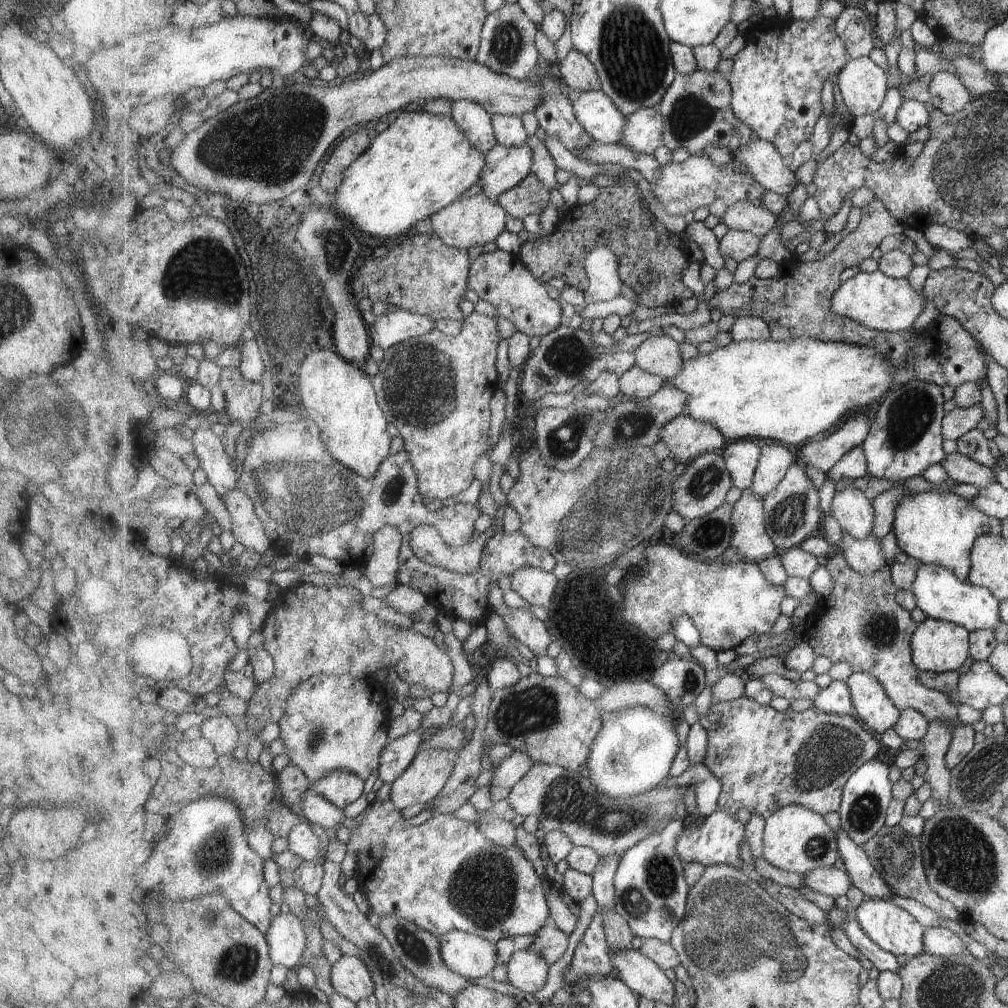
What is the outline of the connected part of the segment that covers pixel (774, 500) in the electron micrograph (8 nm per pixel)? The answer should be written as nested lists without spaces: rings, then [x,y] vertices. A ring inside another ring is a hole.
[[[793,464],[783,481],[764,499],[768,534],[776,545],[777,552],[787,552],[800,547],[804,540],[821,528],[824,513],[820,508],[820,490],[807,474],[805,465]]]

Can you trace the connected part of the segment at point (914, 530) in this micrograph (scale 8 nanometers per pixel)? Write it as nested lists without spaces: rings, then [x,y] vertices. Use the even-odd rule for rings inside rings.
[[[951,491],[915,493],[903,499],[896,511],[894,534],[899,550],[922,564],[943,566],[961,581],[968,581],[972,572],[972,551],[982,535],[1002,535],[1002,521],[987,516],[971,501]]]

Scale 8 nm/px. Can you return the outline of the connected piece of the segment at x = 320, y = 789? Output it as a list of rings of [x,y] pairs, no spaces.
[[[336,771],[313,784],[313,789],[341,809],[363,796],[365,782],[348,771]]]

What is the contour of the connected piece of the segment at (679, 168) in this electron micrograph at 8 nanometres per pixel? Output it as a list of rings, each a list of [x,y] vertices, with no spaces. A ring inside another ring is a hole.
[[[704,154],[692,155],[683,163],[661,165],[657,181],[651,184],[654,197],[662,203],[664,210],[670,215],[694,213],[697,208],[709,206],[717,198],[723,199],[728,206],[735,205],[741,200],[761,205],[765,188],[749,173],[739,173],[734,166],[734,160],[726,166],[718,166]]]

